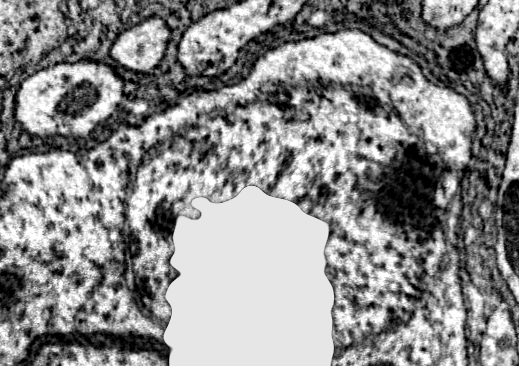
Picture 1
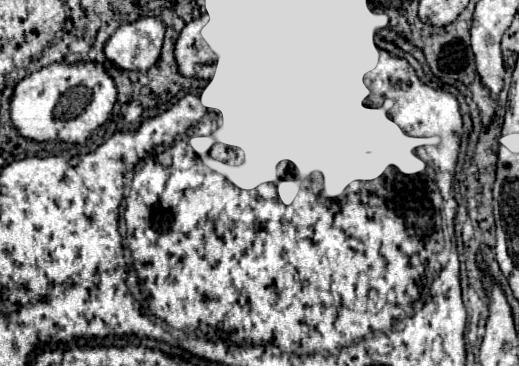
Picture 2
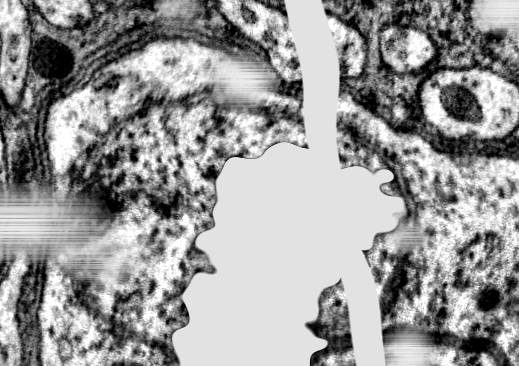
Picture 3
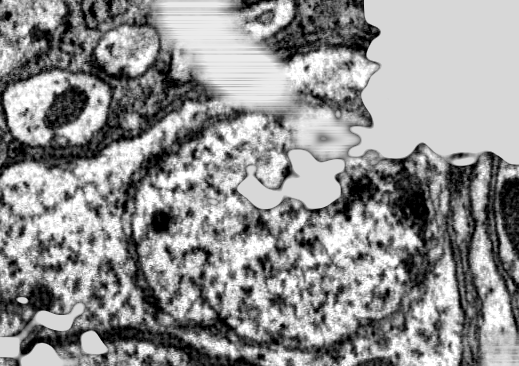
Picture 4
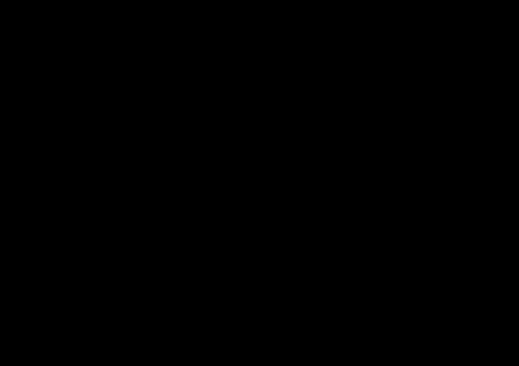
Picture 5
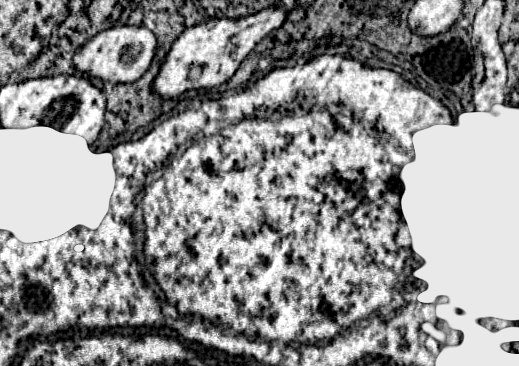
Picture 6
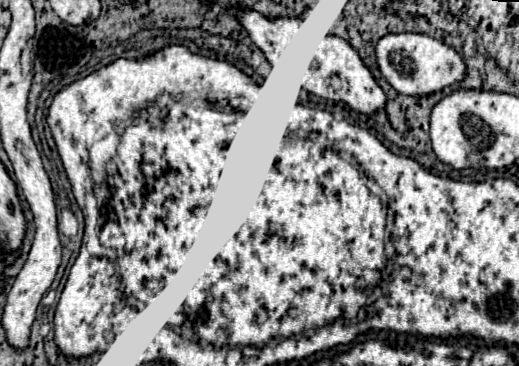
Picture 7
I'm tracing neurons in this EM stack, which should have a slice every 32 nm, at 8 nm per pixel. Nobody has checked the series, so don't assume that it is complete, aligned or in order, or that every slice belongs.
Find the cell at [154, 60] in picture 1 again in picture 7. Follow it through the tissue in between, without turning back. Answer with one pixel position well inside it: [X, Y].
[414, 64]

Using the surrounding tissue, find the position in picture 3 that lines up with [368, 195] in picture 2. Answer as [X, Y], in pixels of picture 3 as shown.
[137, 199]

